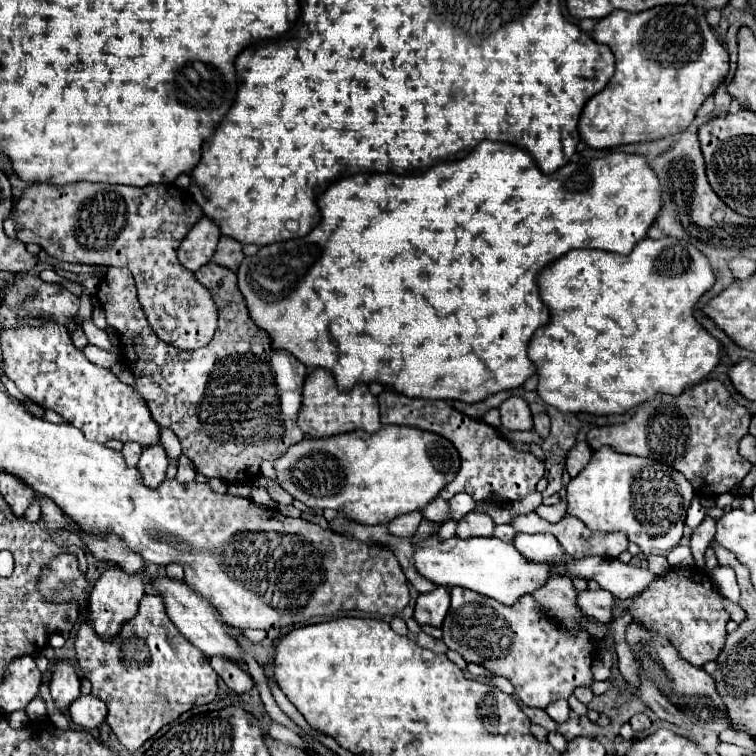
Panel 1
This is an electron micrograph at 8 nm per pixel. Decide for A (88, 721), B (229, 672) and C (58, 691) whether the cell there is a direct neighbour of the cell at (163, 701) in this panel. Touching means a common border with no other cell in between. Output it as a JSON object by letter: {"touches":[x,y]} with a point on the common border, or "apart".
{"A":{"touches":[102,702]},"B":{"touches":[213,669]},"C":{"touches":[78,670]}}

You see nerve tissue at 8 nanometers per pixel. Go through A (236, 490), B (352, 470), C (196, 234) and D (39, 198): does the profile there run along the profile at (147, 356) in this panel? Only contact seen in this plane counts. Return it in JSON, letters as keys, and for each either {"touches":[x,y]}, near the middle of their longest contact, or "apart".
{"A":{"touches":[239,481]},"B":{"touches":[288,448]},"C":{"touches":[202,265]},"D":{"touches":[148,321]}}

